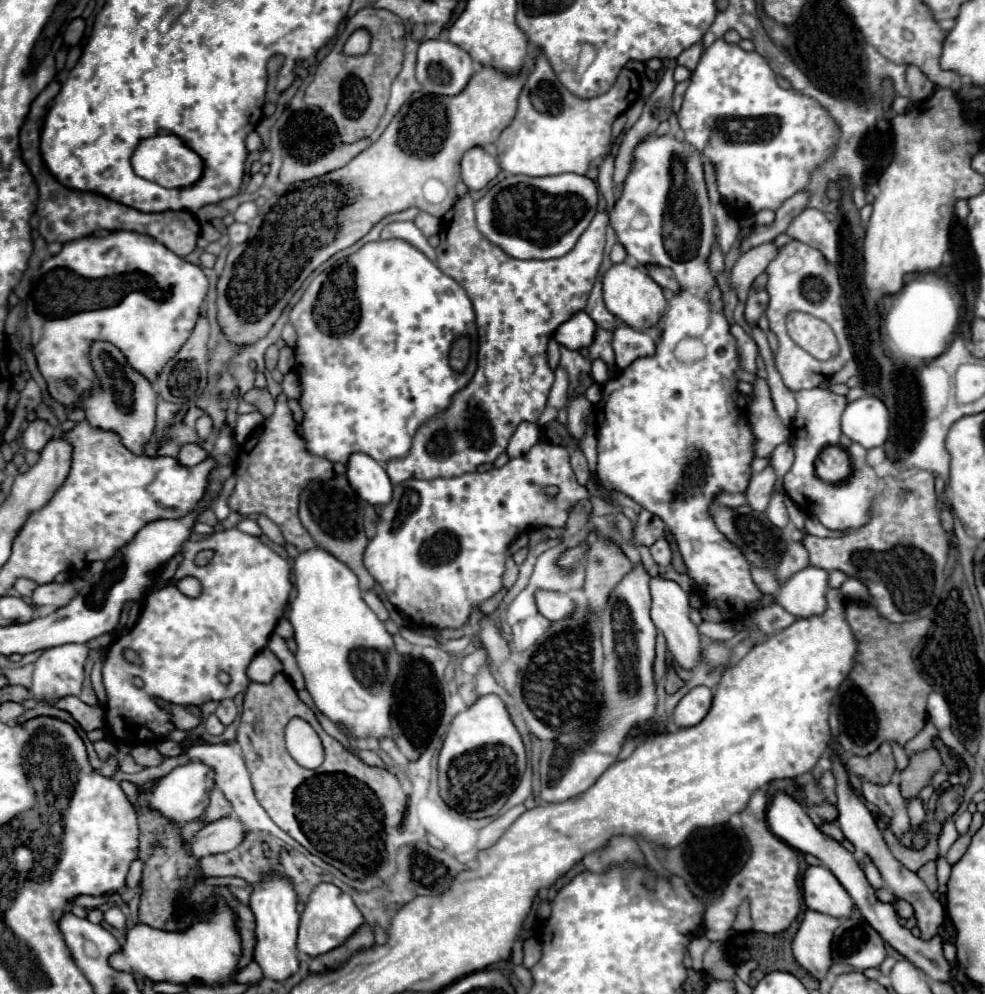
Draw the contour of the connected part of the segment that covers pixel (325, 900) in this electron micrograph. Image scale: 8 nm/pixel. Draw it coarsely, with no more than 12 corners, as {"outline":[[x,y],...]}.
{"outline":[[320,883],[302,913],[298,951],[340,947],[364,917],[352,897]]}

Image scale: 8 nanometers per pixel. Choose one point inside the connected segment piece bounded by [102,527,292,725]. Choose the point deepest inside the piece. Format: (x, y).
(183, 643)

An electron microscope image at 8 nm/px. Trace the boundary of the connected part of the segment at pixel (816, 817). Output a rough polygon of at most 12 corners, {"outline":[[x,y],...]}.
{"outline":[[830,803],[808,805],[806,813],[814,825],[836,821],[838,809]]}

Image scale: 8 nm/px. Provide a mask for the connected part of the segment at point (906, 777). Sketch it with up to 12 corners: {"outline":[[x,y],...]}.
{"outline":[[934,747],[910,755],[900,773],[904,799],[918,795],[942,767]]}

